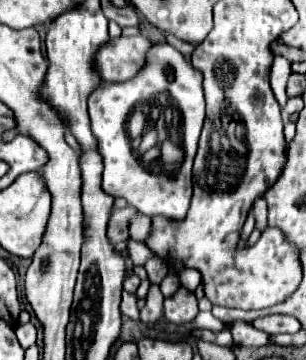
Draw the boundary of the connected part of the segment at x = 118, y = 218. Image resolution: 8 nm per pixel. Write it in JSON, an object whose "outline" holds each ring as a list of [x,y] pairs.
{"outline":[[[123,208],[123,210],[113,210],[109,216],[109,226],[107,226],[107,238],[111,244],[119,244],[129,238],[127,234],[127,222],[135,214],[135,208]]]}

